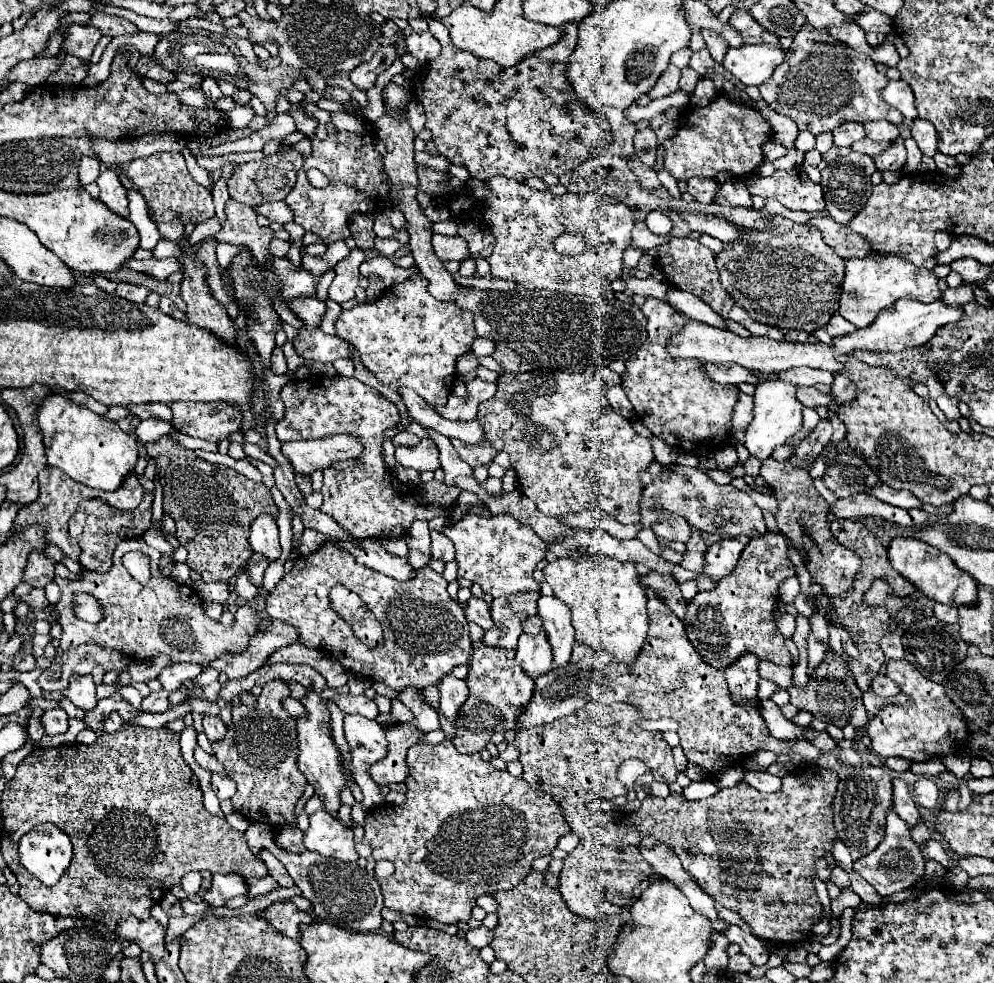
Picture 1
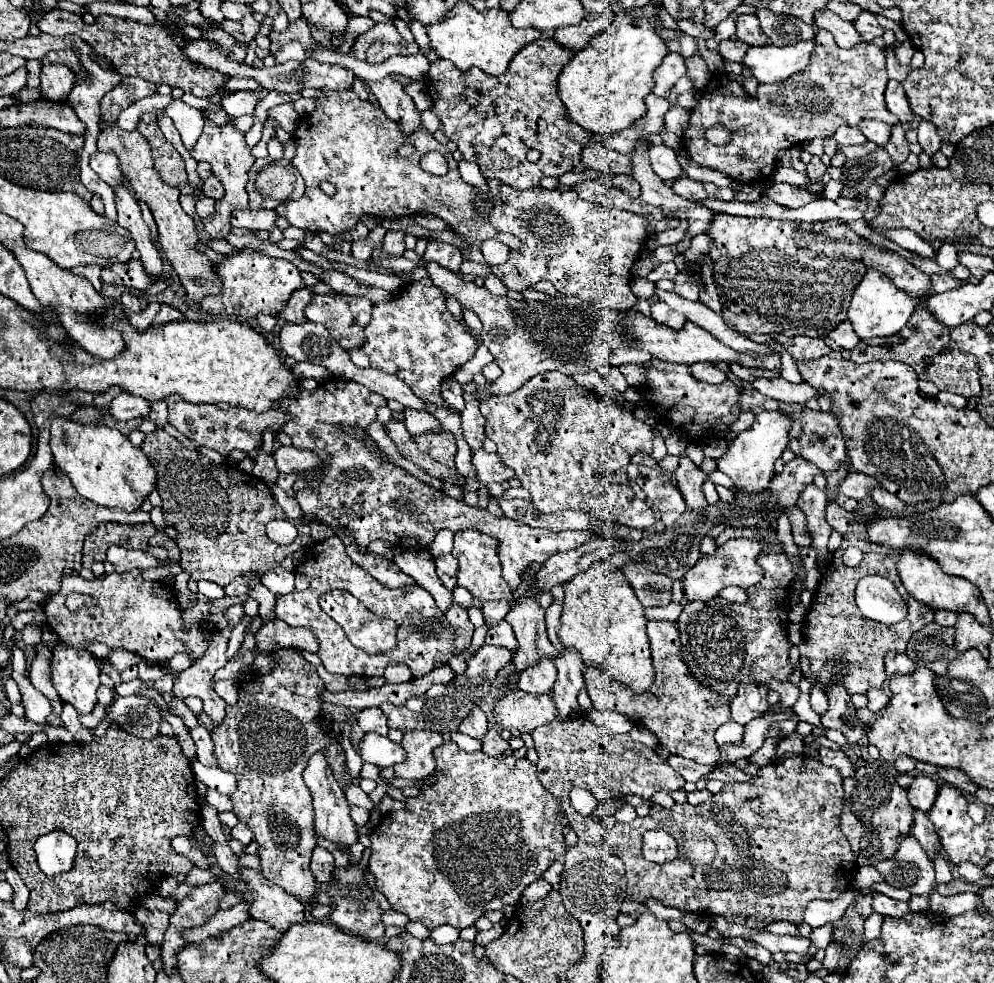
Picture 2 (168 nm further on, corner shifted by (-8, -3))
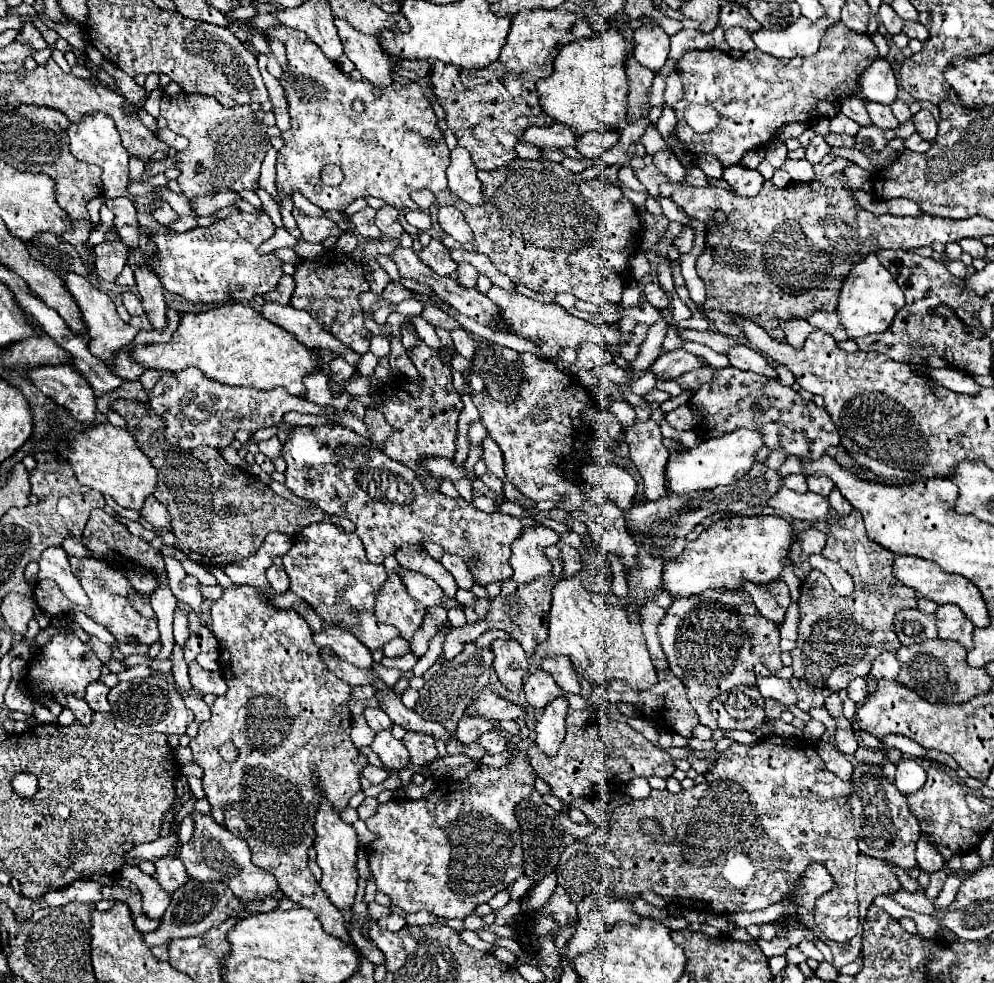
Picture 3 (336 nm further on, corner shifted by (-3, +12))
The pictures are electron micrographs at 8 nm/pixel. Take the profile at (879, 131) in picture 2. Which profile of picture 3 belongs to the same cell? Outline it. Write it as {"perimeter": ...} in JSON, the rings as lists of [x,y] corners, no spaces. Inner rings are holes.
{"perimeter":[[[846,96],[846,100],[842,100],[842,104],[840,104],[840,112],[846,114],[848,118],[852,118],[854,122],[858,122],[860,126],[870,126],[872,124],[872,120],[870,120],[870,116],[864,108],[864,100],[860,100],[856,96],[854,98]]]}

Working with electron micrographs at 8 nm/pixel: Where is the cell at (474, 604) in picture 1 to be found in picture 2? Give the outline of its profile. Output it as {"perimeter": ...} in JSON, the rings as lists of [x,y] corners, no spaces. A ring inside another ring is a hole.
{"perimeter":[[[499,621],[497,625],[489,627],[485,643],[489,643],[489,645],[503,645],[503,647],[507,647],[511,651],[515,651],[515,647],[517,647],[517,639],[515,639],[515,635],[511,631],[511,625],[507,621]]]}

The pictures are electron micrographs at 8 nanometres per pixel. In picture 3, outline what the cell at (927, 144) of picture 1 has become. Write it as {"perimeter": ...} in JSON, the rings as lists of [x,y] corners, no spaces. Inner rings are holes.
{"perimeter":[[[920,110],[918,114],[914,114],[914,124],[916,124],[916,132],[918,132],[924,140],[932,142],[932,140],[936,138],[938,124],[936,124],[934,116],[932,116],[928,110]]]}

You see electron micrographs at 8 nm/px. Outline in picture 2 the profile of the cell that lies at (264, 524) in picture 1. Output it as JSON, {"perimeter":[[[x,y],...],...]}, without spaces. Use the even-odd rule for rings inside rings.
{"perimeter":[[[273,563],[261,581],[275,595],[285,595],[293,591],[293,571],[283,569],[279,563]]]}

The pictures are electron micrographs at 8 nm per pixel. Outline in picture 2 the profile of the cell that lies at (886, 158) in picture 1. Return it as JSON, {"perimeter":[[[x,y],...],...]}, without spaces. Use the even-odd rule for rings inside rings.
{"perimeter":[[[895,125],[891,129],[891,139],[885,145],[885,149],[891,155],[893,167],[899,167],[903,161],[907,161],[911,151],[909,151],[909,145],[907,145],[907,139],[905,139],[905,129],[901,125]]]}

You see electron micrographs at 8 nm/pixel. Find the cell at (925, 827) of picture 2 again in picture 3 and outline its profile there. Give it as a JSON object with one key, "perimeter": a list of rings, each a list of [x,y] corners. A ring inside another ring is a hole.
{"perimeter":[[[920,836],[918,844],[916,844],[916,858],[918,858],[918,868],[928,874],[944,868],[944,858],[938,856],[934,846],[930,846],[930,842],[924,840],[924,836]]]}

